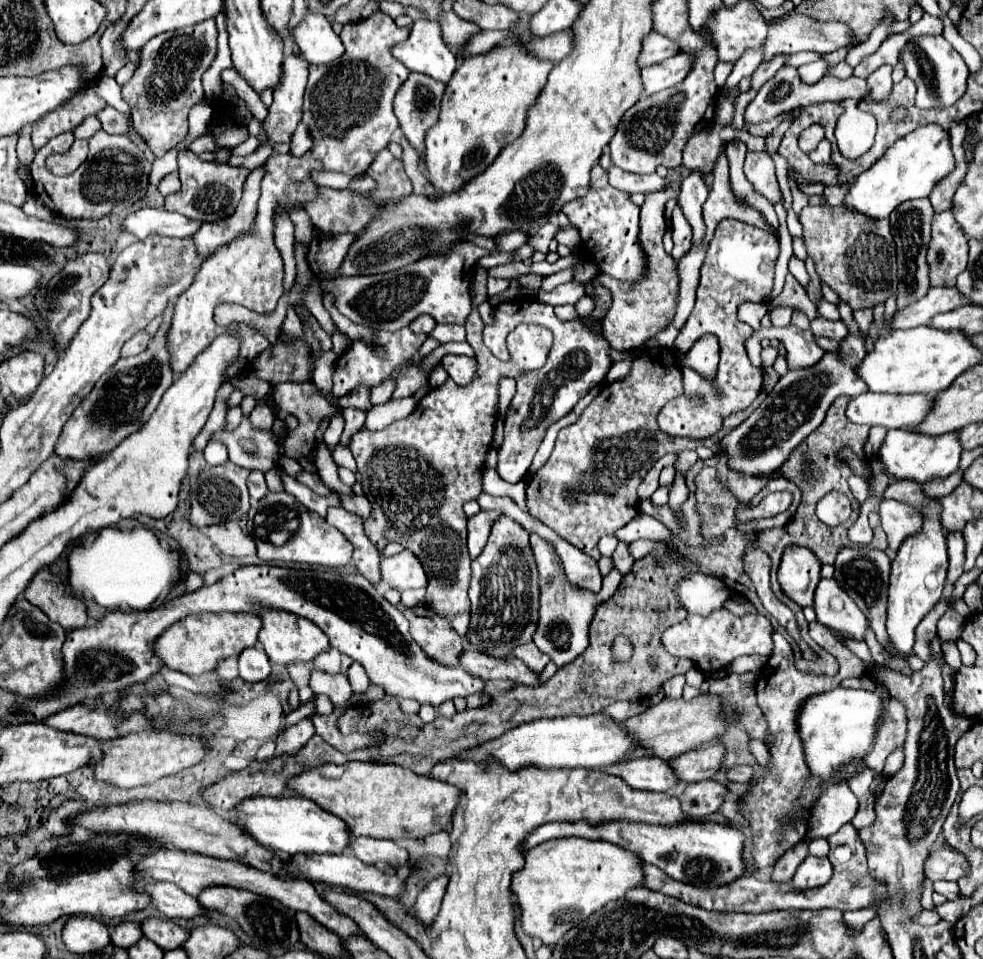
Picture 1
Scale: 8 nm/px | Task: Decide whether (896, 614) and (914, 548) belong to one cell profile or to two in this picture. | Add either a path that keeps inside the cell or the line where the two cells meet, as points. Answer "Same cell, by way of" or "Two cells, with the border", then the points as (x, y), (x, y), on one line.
Same cell, by way of (905, 590)

